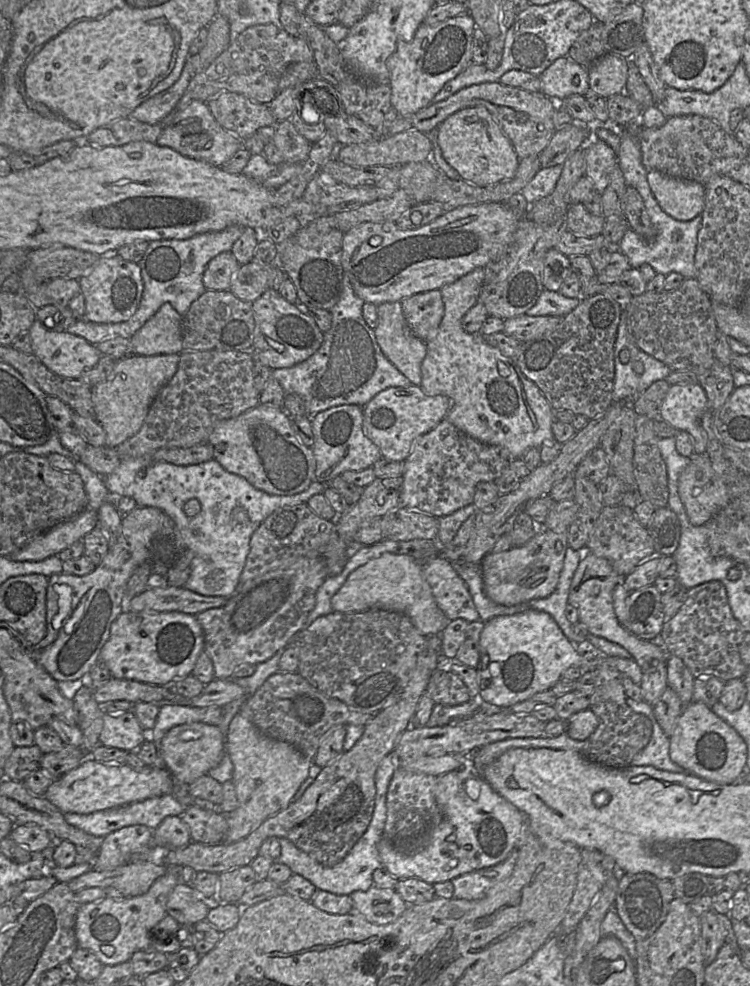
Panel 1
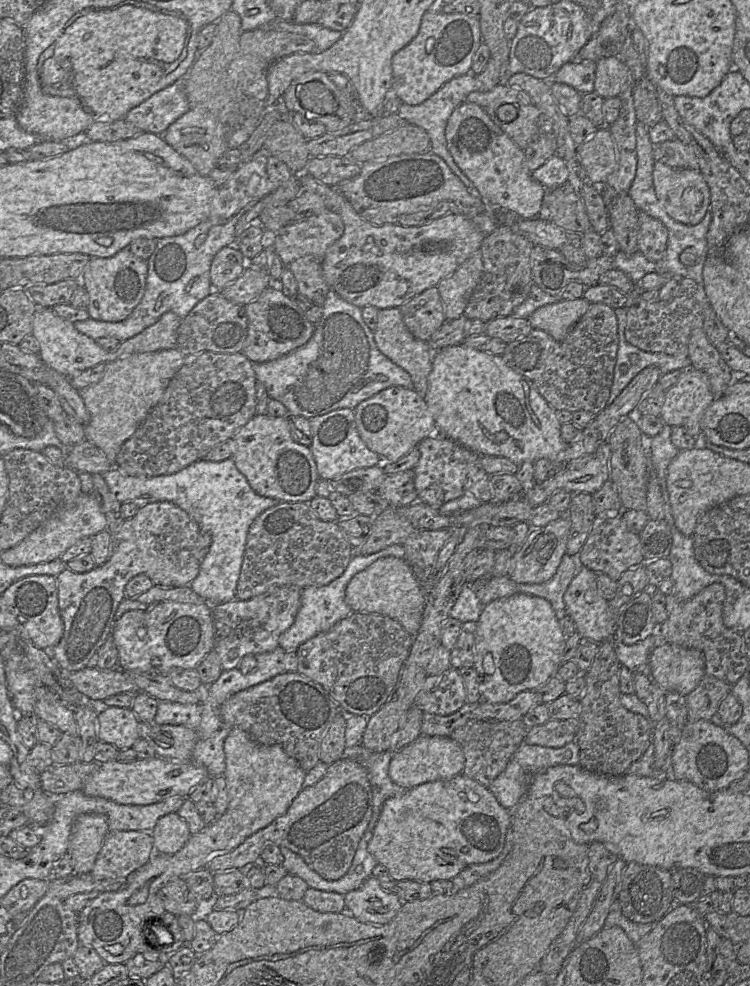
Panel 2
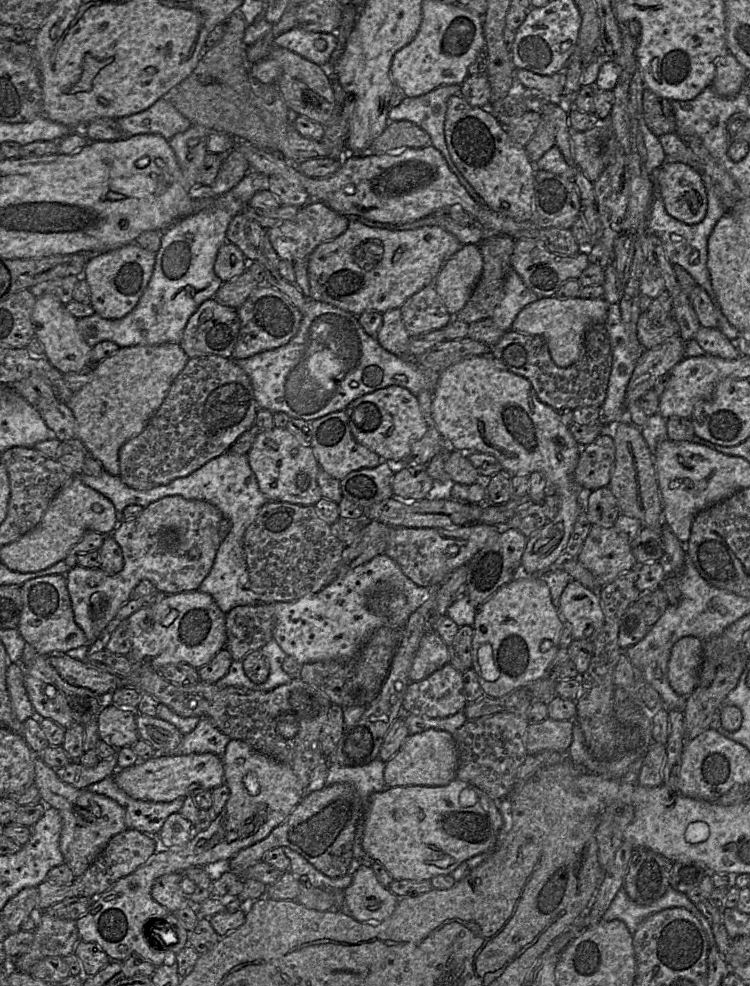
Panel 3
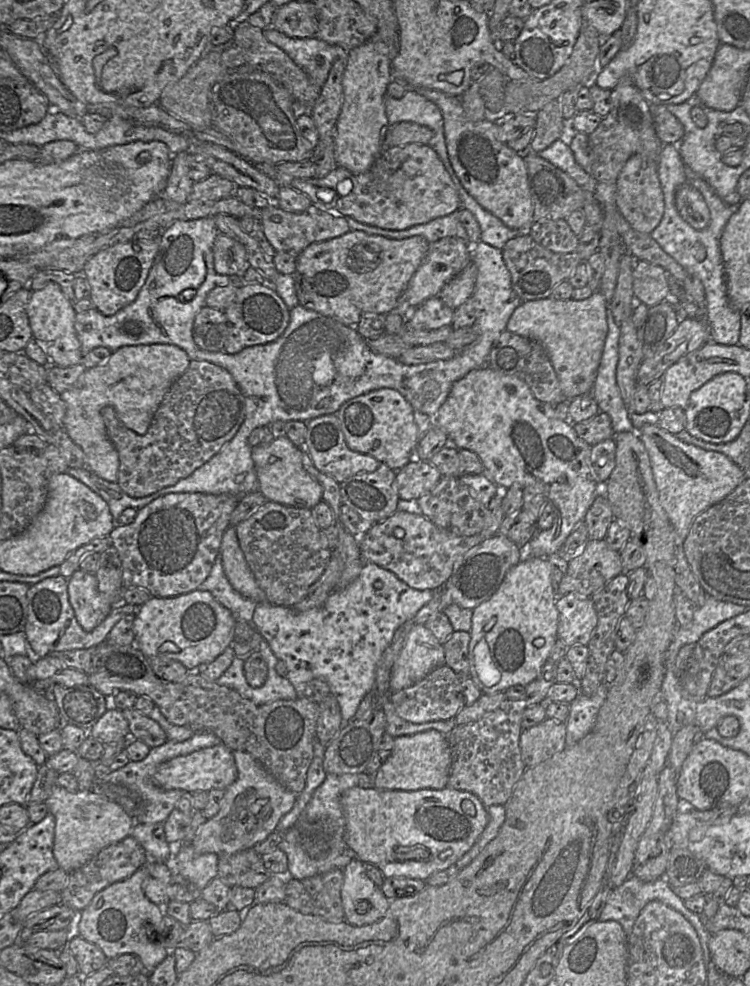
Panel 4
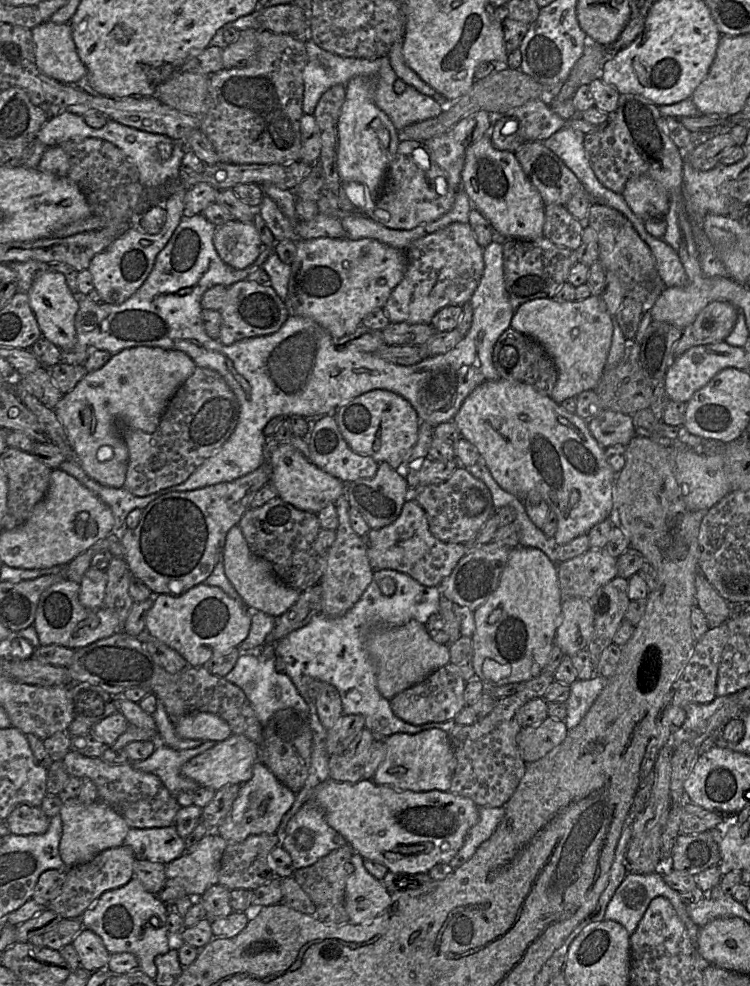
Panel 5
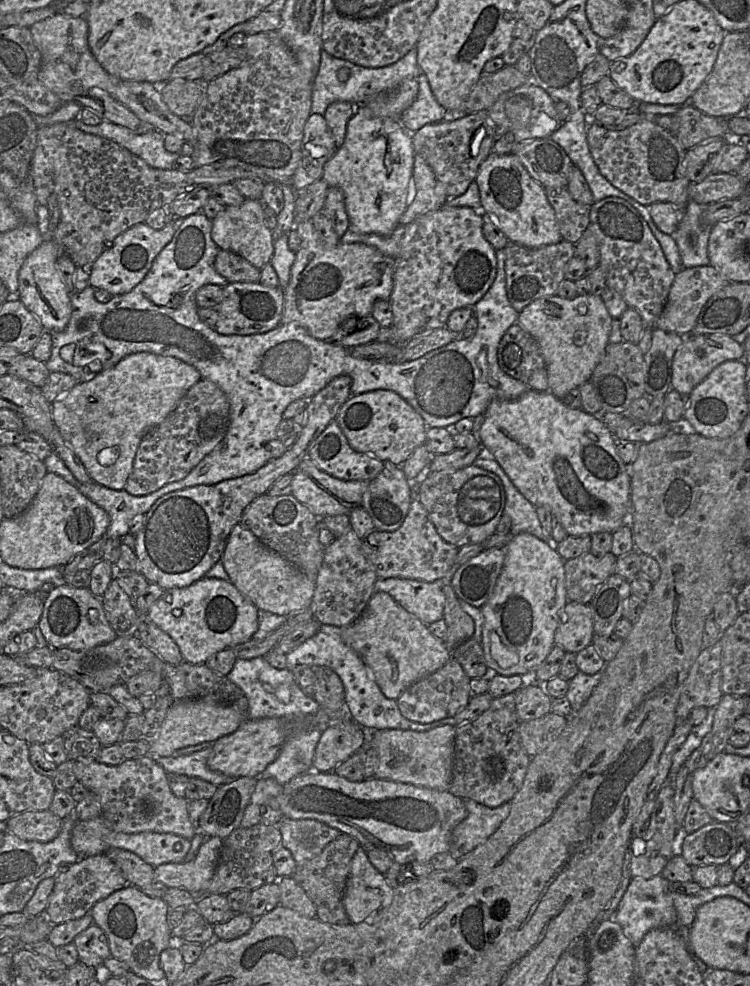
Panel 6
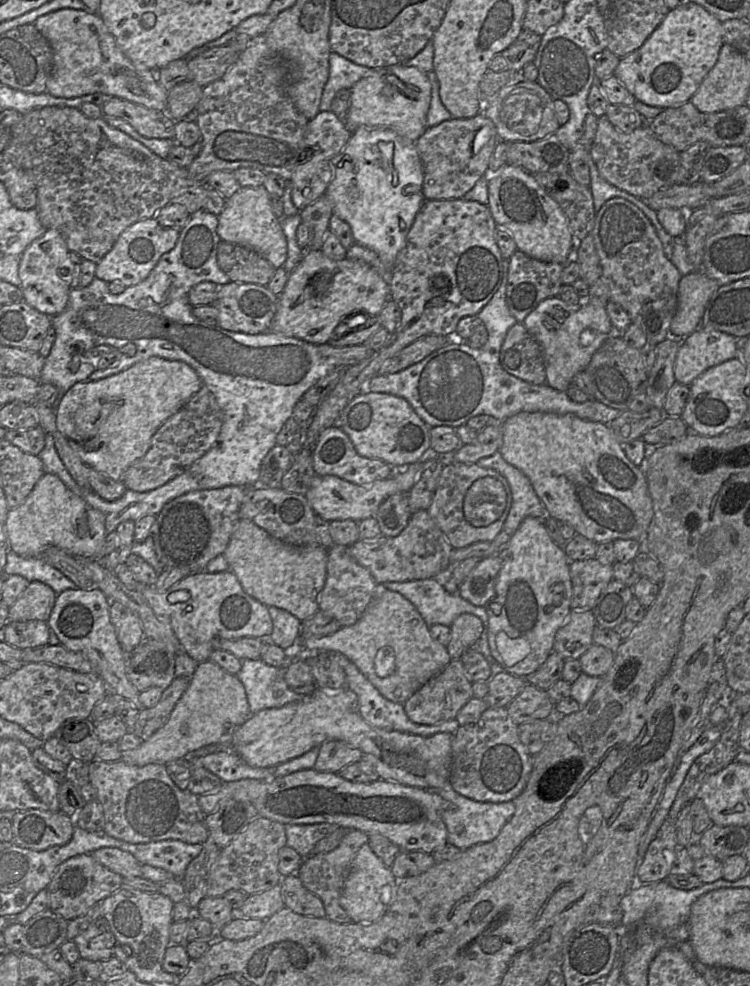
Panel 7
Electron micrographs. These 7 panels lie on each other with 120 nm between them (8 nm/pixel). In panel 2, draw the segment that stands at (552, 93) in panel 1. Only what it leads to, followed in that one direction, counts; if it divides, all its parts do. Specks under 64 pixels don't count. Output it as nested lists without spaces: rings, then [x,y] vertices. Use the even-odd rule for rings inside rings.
[[[573,60],[564,64],[553,76],[552,80],[567,84],[581,94],[594,91],[596,62]]]

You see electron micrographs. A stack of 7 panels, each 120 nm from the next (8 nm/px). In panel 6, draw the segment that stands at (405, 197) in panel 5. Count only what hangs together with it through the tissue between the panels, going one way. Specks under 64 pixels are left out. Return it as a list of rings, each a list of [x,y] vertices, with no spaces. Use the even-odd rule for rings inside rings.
[[[414,153],[413,174],[408,186],[408,205],[401,216],[401,225],[442,207],[448,201],[444,185],[437,180],[423,157]]]

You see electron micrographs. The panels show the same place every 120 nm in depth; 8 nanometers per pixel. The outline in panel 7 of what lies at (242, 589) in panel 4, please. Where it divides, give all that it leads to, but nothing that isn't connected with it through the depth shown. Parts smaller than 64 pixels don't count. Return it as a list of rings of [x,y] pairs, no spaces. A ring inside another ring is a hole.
[[[239,520],[223,553],[229,569],[236,575],[243,590],[266,606],[284,609],[300,621],[311,617],[318,610],[318,594],[321,592],[327,574],[327,550],[318,546],[294,546],[284,543],[249,520]]]

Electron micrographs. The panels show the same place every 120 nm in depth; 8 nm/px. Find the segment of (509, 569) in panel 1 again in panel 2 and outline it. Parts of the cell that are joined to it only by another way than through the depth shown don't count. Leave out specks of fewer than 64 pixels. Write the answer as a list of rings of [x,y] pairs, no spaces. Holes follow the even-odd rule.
[[[567,513],[541,528],[532,528],[526,536],[521,548],[511,558],[511,570],[508,574],[516,583],[539,584],[548,581],[556,572],[563,556],[571,521]]]

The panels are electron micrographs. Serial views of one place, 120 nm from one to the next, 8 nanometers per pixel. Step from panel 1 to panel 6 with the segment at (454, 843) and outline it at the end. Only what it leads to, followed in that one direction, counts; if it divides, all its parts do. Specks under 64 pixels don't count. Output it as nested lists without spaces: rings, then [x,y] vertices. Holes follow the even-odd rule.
[[[309,771],[292,778],[283,785],[280,809],[285,818],[315,819],[336,828],[356,838],[365,850],[385,850],[399,864],[414,861],[427,863],[435,854],[449,852],[453,829],[467,817],[463,799],[449,790],[435,790],[376,777],[350,781],[333,771]]]

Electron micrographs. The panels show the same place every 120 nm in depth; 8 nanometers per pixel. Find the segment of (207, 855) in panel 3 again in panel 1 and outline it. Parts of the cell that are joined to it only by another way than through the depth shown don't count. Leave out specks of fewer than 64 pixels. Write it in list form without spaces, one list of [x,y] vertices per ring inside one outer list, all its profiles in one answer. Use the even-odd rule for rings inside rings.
[[[237,713],[226,736],[226,752],[233,763],[233,777],[238,807],[227,814],[228,832],[223,842],[236,842],[262,824],[267,818],[284,810],[309,775],[313,762],[293,745],[260,732],[247,718]],[[170,867],[143,895],[123,899],[104,898],[81,904],[75,923],[78,947],[94,953],[104,966],[129,961],[135,952],[152,949],[151,936],[155,926],[167,914],[168,896],[181,880],[189,878],[187,873],[187,870]]]

